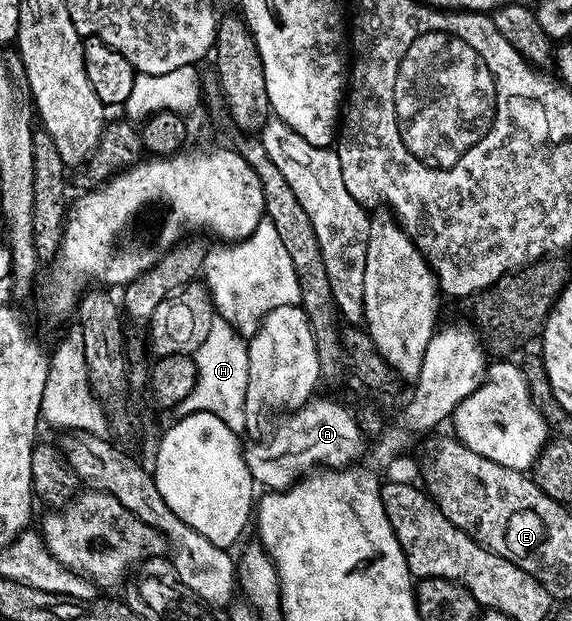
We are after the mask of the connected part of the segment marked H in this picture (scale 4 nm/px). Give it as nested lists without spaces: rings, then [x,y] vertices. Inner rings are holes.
[[[213,319],[206,342],[194,354],[196,362],[196,385],[180,403],[181,413],[209,411],[222,418],[230,430],[243,433],[246,428],[246,382],[248,381],[248,346],[245,337],[236,333],[225,320]]]

